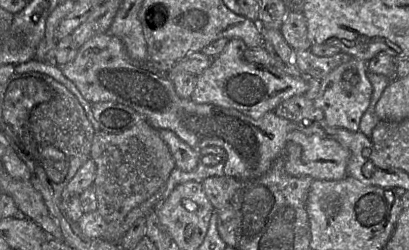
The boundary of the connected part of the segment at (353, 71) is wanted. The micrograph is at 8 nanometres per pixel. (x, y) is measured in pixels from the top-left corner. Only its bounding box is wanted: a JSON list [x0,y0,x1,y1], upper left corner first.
[313,58,372,132]

